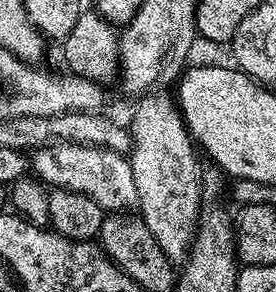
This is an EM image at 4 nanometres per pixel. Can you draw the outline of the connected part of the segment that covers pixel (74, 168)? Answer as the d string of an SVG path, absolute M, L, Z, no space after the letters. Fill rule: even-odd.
M74 142L49 144L31 155L30 170L41 183L58 190L84 194L97 202L105 212L128 212L138 202L132 163L123 153Z

